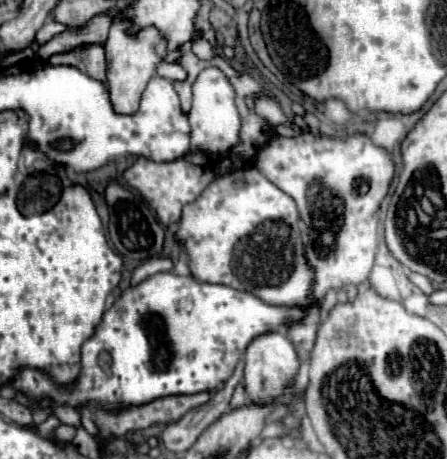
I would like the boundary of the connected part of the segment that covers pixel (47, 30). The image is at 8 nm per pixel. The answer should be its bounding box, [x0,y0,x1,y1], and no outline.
[36,20,64,44]

